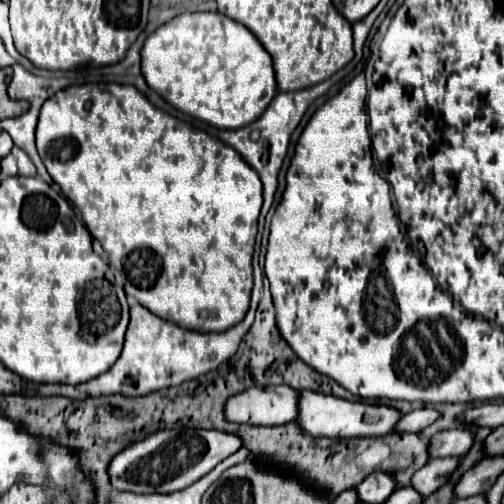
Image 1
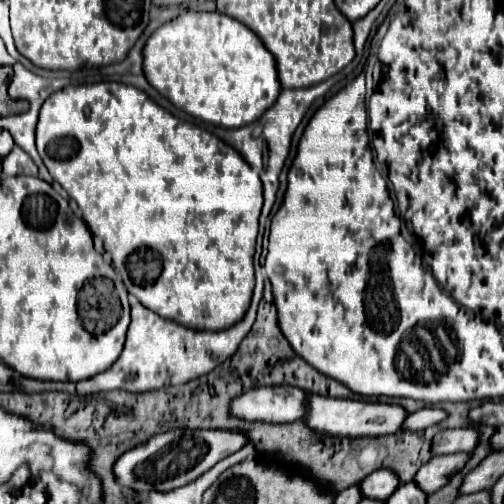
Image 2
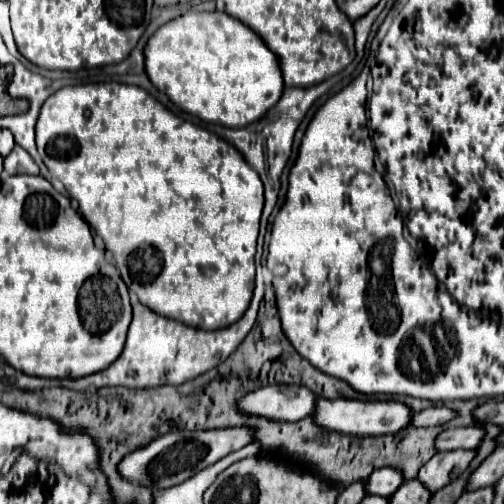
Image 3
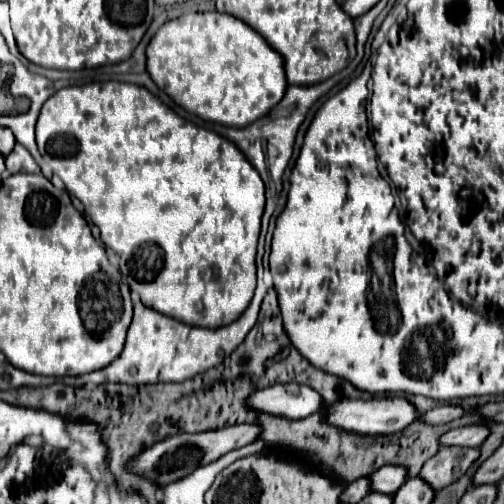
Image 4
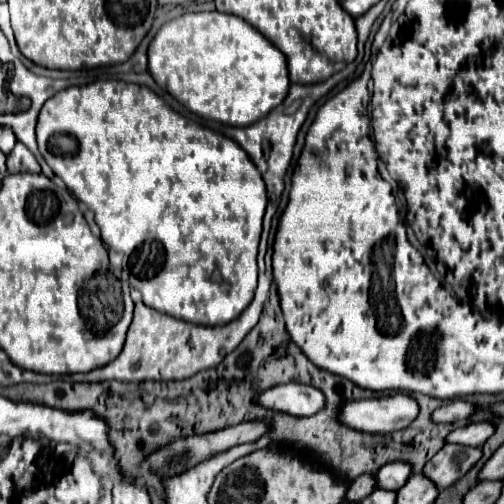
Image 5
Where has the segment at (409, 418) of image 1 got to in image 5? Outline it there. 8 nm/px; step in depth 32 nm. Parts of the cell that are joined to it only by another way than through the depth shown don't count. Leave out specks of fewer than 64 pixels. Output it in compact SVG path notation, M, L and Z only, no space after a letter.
M454 400L454 402L448 402L444 406L440 406L438 410L434 410L432 414L432 420L434 422L456 422L456 420L466 420L474 414L476 406L472 402L466 402L466 400Z

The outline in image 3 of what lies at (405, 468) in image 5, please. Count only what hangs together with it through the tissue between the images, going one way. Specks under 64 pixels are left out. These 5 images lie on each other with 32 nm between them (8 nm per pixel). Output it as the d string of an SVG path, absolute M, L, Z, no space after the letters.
M380 468L372 472L372 476L368 476L366 492L378 494L378 496L392 496L392 492L396 492L396 488L400 488L402 482L404 482L404 474L400 470Z

